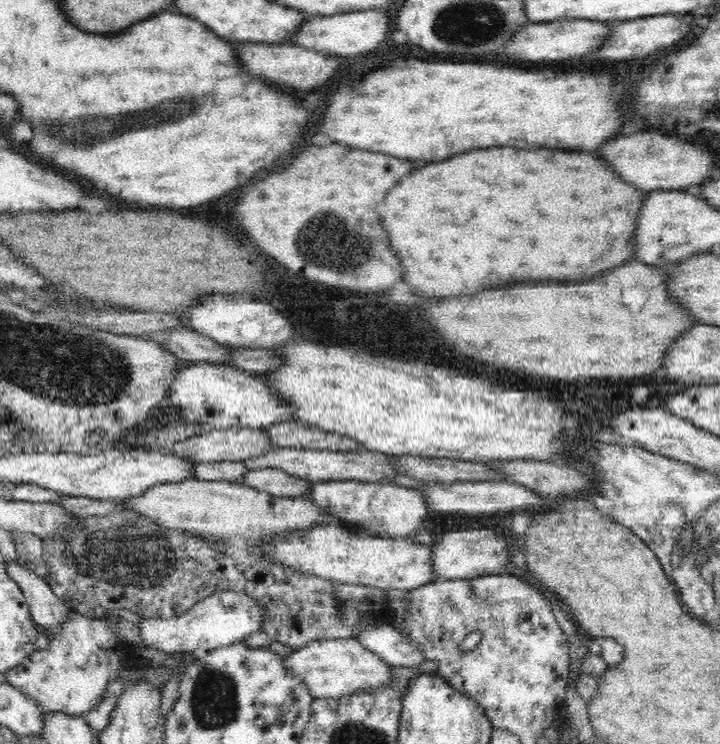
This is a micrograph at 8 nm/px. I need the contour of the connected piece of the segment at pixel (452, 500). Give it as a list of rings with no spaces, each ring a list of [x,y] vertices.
[[[458,480],[456,482],[436,482],[426,481],[420,486],[419,492],[426,499],[426,507],[430,511],[452,512],[466,514],[491,514],[500,511],[514,510],[514,508],[535,508],[548,503],[538,493],[527,490],[516,483],[509,483],[506,480],[488,480],[488,481],[466,481]]]

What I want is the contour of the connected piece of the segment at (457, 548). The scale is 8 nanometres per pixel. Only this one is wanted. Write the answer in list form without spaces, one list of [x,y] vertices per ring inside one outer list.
[[[490,530],[442,532],[432,540],[429,547],[434,581],[472,580],[476,577],[502,574],[510,570],[510,548],[506,551],[504,536],[500,536],[496,532],[490,532]]]

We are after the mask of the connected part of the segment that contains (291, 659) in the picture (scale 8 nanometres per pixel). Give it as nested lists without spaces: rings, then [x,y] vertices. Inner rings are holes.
[[[352,637],[310,640],[300,648],[292,648],[289,654],[280,656],[280,661],[303,682],[314,699],[341,698],[359,690],[371,692],[394,683],[388,663]]]

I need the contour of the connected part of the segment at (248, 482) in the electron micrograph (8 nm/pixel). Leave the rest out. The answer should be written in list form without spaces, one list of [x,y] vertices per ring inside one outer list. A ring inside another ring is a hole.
[[[265,468],[247,471],[238,483],[255,488],[259,492],[266,492],[277,498],[284,498],[302,497],[312,482],[308,479],[292,477],[280,469]]]

